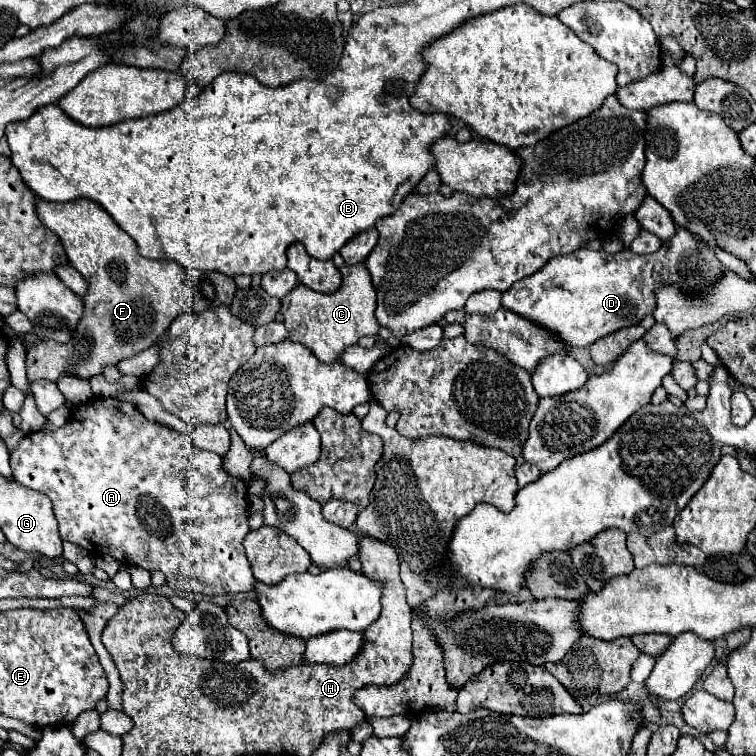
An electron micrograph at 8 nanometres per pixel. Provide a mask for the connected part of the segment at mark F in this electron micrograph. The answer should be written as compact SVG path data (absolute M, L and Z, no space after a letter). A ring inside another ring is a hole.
M36 196L36 212L42 224L60 238L70 264L88 280L88 296L84 296L84 316L70 344L40 340L28 350L28 384L42 378L58 380L62 372L88 380L100 374L104 364L120 362L156 344L170 322L192 304L186 268L168 260L144 258L136 242L90 198L48 202Z

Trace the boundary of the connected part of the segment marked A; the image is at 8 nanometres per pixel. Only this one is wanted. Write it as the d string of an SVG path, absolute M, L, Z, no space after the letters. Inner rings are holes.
M92 398L88 402L82 402L80 406L76 406L72 410L74 414L70 416L70 420L54 430L38 430L32 434L26 434L24 440L18 444L16 454L10 456L12 462L12 472L18 484L38 490L42 494L46 494L54 506L54 516L60 524L60 536L62 540L74 542L82 548L86 548L90 554L98 556L98 554L108 554L112 558L116 558L118 562L126 564L126 566L140 566L144 570L160 570L166 576L166 584L172 590L186 590L186 592L196 592L202 596L218 596L218 594L240 594L240 592L252 592L254 588L254 576L250 570L250 564L246 560L244 554L244 546L242 540L244 536L250 532L248 526L248 488L246 482L240 478L232 478L222 470L222 458L212 454L212 452L204 452L198 450L192 440L184 434L180 434L174 428L168 428L164 424L158 422L150 422L146 420L132 404L126 402L116 402L110 398Z

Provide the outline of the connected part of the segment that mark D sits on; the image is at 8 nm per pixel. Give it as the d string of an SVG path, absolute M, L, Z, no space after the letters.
M678 228L670 240L662 242L660 250L648 256L636 256L630 250L606 254L588 248L556 256L532 276L512 284L502 294L502 306L552 330L568 348L586 348L620 328L640 324L644 316L652 314L656 308L654 290L676 286L684 294L700 296L704 288L722 278L722 272L724 266L716 254L694 234Z

